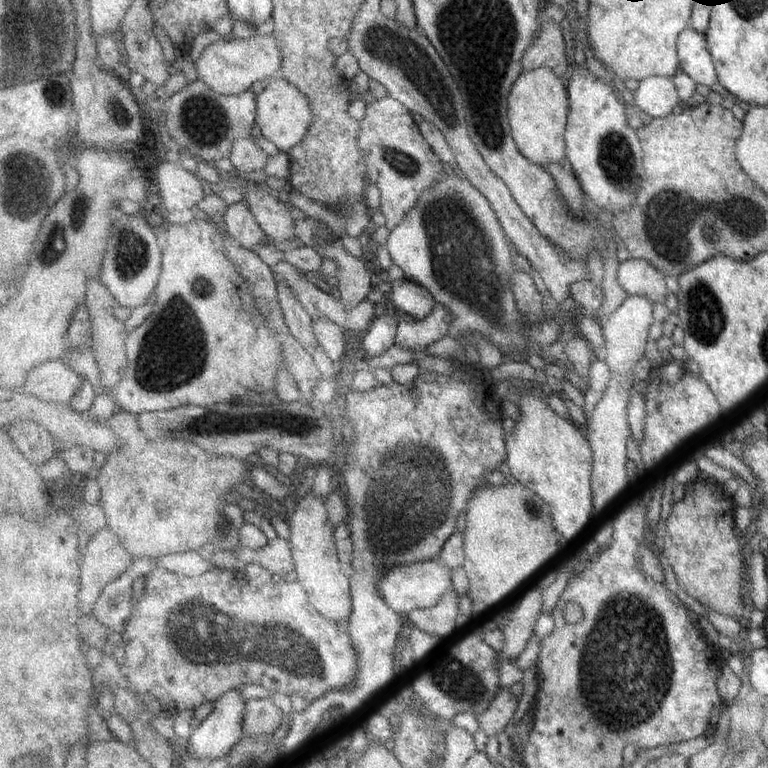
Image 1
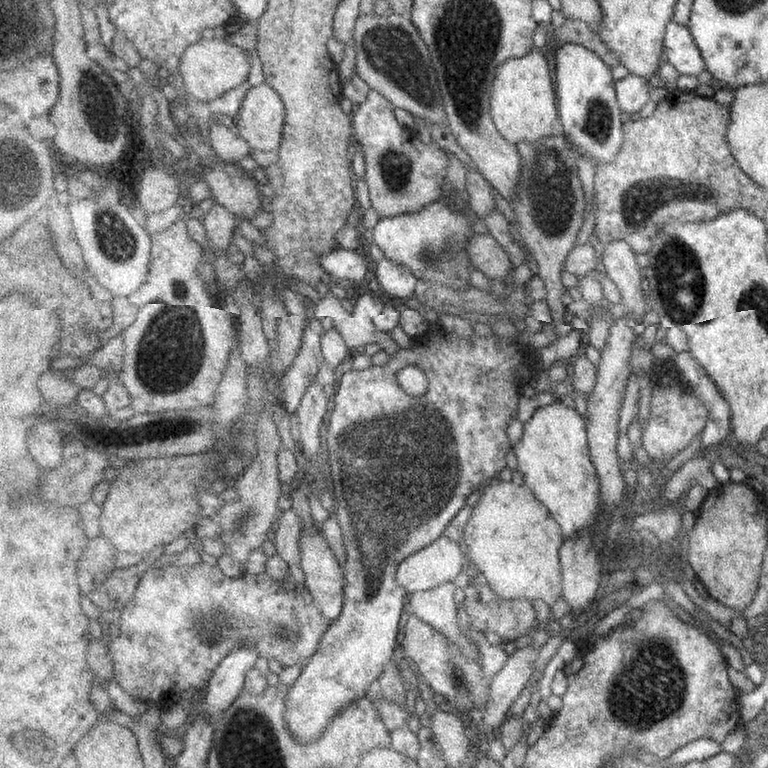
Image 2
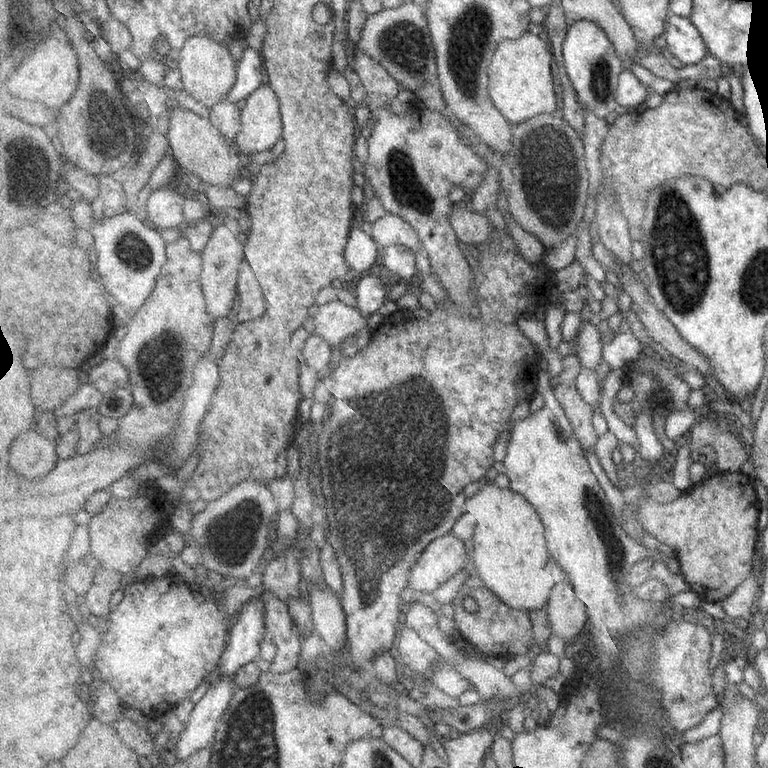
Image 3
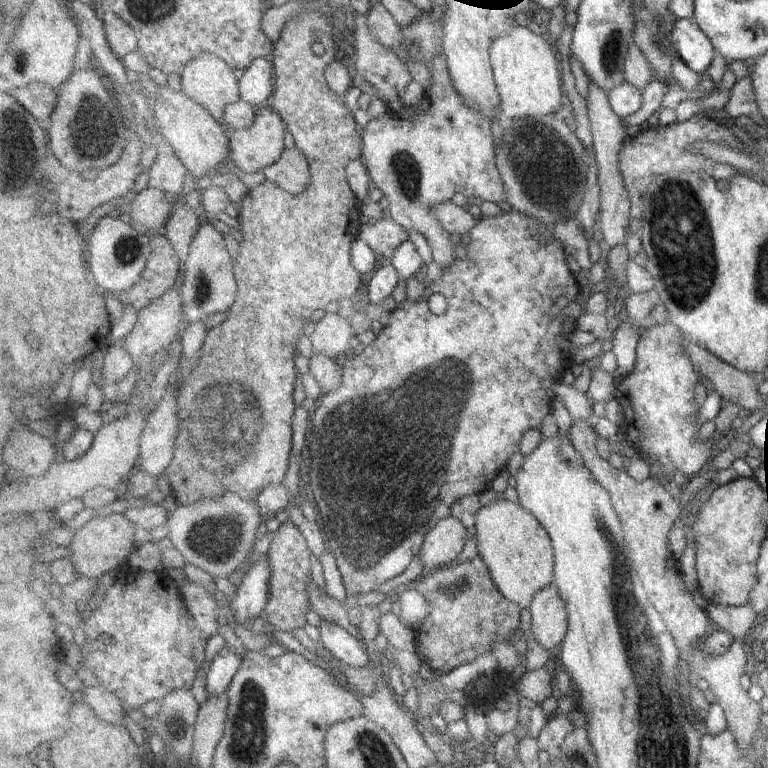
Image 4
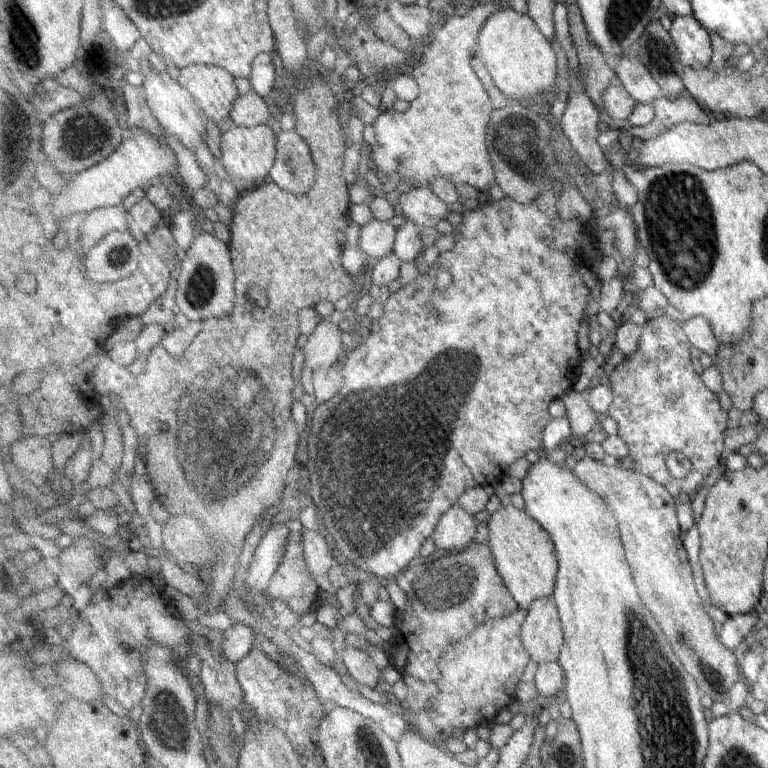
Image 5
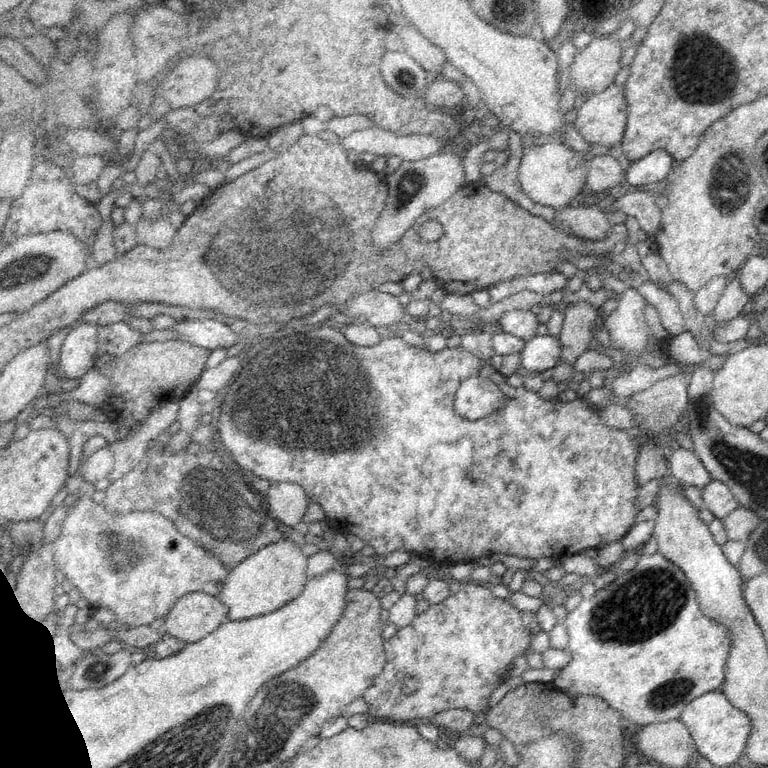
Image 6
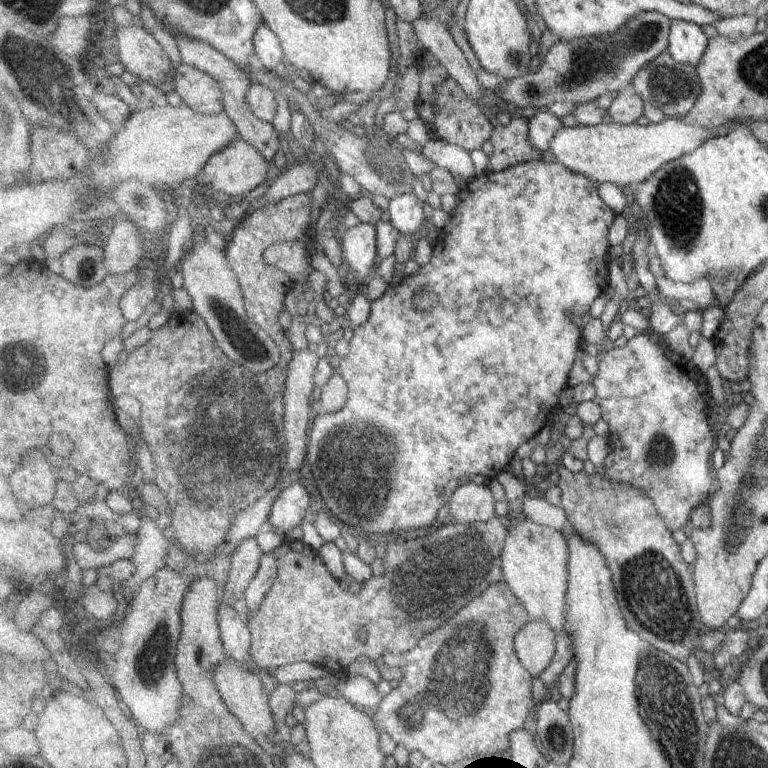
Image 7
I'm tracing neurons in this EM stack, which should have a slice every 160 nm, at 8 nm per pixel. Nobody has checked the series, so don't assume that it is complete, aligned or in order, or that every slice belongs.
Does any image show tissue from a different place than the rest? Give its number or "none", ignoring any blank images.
none

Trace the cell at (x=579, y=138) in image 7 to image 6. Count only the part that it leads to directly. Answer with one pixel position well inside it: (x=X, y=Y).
(x=752, y=686)

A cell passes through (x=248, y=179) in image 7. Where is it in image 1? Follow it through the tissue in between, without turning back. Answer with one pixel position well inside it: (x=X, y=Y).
(x=285, y=114)

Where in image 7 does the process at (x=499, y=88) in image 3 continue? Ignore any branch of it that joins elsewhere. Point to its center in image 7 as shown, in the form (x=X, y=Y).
(x=502, y=35)

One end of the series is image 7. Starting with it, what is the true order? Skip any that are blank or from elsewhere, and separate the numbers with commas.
7, 6, 5, 4, 3, 2, 1

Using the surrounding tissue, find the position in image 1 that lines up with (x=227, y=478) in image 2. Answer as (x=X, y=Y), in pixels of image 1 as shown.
(x=223, y=485)

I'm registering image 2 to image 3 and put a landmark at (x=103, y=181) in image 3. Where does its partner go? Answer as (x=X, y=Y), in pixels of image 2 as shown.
(x=87, y=174)

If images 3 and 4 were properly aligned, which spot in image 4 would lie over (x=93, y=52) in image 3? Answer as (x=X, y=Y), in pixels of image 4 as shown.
(x=87, y=45)

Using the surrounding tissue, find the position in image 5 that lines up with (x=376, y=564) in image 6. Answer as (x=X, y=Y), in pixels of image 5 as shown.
(x=551, y=452)

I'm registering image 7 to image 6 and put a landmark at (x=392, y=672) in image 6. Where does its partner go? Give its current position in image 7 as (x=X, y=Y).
(x=658, y=473)

